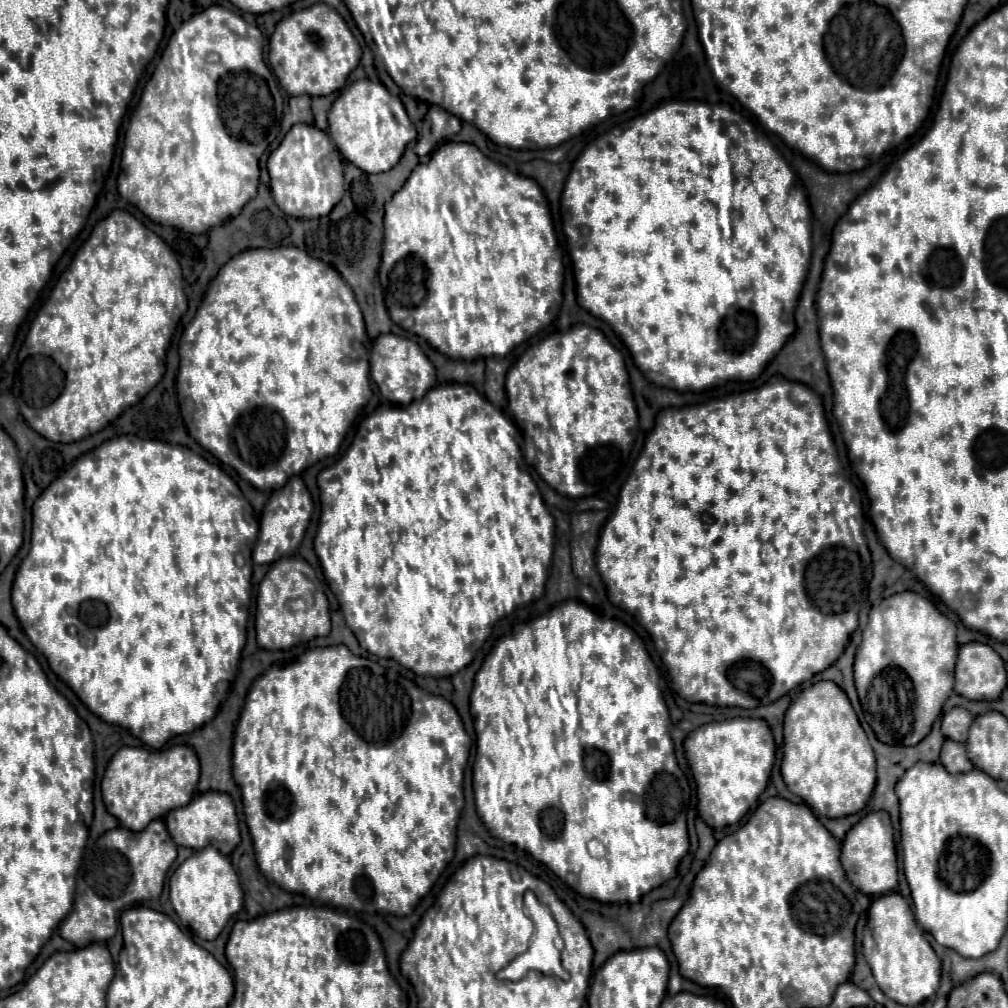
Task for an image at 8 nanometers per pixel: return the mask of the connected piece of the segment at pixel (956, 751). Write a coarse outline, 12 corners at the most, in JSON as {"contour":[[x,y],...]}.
{"contour":[[946,741],[940,763],[948,773],[968,773],[974,765],[964,745]]}

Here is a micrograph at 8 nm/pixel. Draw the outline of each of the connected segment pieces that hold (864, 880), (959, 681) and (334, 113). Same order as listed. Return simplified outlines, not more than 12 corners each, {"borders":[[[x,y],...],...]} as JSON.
{"borders":[[[876,811],[846,833],[850,883],[880,897],[898,885],[890,815]],[[984,643],[960,647],[954,691],[996,701],[1004,661]],[[382,83],[348,85],[328,113],[346,161],[384,173],[418,133]]]}

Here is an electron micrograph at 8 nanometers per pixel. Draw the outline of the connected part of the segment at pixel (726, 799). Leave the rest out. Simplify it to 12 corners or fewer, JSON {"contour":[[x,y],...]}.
{"contour":[[764,719],[698,727],[686,755],[700,817],[738,823],[766,789]]}

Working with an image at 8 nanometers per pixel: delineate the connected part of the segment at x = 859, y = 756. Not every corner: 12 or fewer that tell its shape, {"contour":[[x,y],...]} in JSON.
{"contour":[[846,693],[786,711],[782,777],[814,813],[854,815],[876,755]]}

